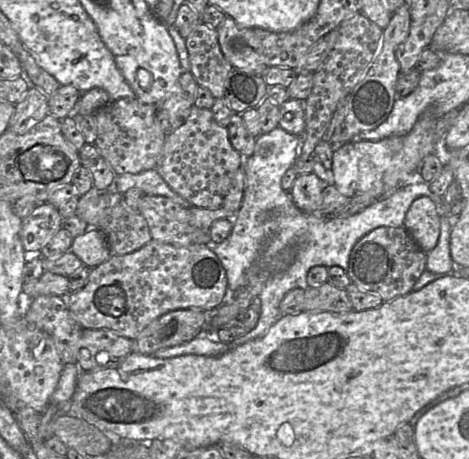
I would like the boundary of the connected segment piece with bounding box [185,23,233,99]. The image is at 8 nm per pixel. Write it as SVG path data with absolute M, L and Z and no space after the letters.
M200 23L185 42L196 83L208 89L215 99L224 97L225 81L233 67L221 51L217 30Z

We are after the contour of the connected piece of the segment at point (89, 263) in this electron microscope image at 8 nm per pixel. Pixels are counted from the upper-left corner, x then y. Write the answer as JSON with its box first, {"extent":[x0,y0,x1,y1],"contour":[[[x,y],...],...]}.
{"extent":[71,228,112,268],"contour":[[[89,228],[74,237],[71,251],[89,268],[106,262],[112,256],[107,237],[99,228]]]}

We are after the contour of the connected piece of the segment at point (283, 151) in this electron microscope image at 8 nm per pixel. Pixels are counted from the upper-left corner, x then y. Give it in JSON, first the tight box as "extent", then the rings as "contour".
{"extent":[152,126,451,359],"contour":[[[279,126],[268,133],[261,133],[256,138],[253,154],[244,158],[244,195],[241,207],[233,220],[233,229],[222,243],[212,244],[212,249],[227,275],[228,287],[223,303],[231,303],[236,290],[244,288],[275,256],[283,251],[289,251],[291,265],[286,270],[274,274],[259,295],[262,306],[256,327],[230,343],[221,342],[211,334],[201,334],[187,343],[159,349],[152,354],[153,356],[166,359],[188,354],[217,357],[248,341],[263,337],[281,317],[279,305],[284,296],[295,288],[307,287],[305,279],[312,267],[339,266],[347,271],[350,254],[355,244],[376,228],[404,226],[406,214],[418,197],[429,197],[436,205],[440,217],[443,215],[451,217],[451,206],[447,205],[443,198],[435,195],[428,183],[420,179],[414,180],[392,195],[375,201],[349,217],[302,212],[292,201],[290,192],[281,186],[283,175],[297,160],[300,138],[301,136],[291,134]]]}

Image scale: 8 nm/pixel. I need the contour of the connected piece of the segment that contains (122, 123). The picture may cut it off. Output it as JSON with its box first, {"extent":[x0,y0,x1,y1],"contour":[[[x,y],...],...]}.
{"extent":[94,98,167,176],"contour":[[[120,98],[99,109],[94,117],[97,128],[94,146],[117,176],[156,168],[167,135],[156,117],[155,105],[137,98]]]}

